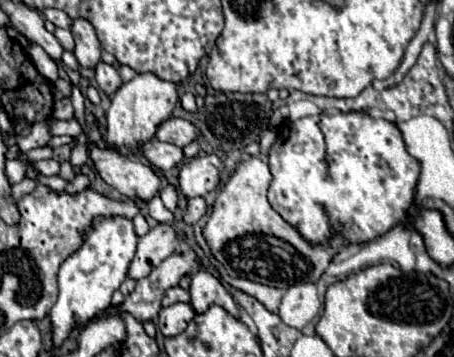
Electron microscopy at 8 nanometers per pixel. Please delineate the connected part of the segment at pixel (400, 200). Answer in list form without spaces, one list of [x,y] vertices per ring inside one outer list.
[[[361,112],[319,114],[295,120],[291,124],[289,136],[283,142],[273,144],[269,154],[269,168],[273,174],[269,188],[269,202],[273,210],[277,210],[313,244],[329,240],[335,232],[341,232],[349,242],[369,242],[385,234],[389,228],[401,222],[405,214],[411,212],[419,176],[419,162],[407,154],[397,126],[389,120],[373,120]]]

